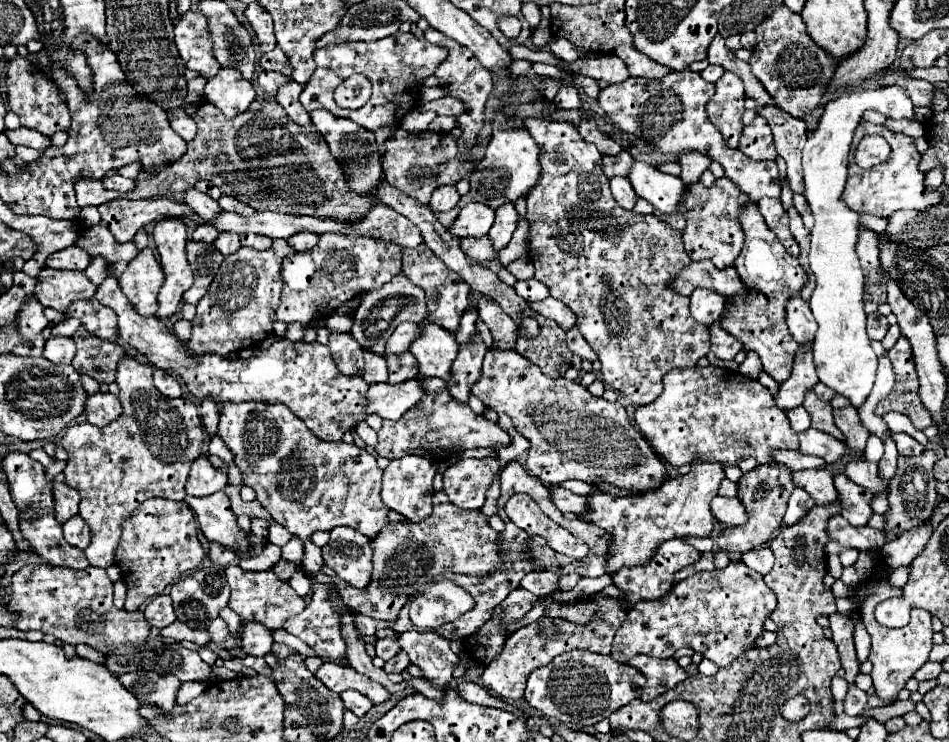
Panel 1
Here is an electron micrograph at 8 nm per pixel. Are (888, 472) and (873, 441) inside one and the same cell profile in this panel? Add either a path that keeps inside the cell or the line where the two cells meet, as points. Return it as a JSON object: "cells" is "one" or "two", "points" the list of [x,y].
{"cells":"two","points":[[878,463],[882,459],[884,453],[884,445],[882,439]]}

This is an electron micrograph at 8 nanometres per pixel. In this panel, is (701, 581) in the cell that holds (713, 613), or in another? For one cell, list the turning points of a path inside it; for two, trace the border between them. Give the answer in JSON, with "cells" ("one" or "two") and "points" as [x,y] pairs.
{"cells":"one","points":[[716,591]]}

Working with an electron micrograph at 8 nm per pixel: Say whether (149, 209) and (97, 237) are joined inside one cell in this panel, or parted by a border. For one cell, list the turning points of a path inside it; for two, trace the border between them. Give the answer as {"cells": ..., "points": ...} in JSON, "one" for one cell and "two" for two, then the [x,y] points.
{"cells":"two","points":[[101,223],[104,223],[108,227],[108,230],[110,230],[110,232],[114,235],[114,238],[118,240],[118,242],[130,243],[132,241]]}

